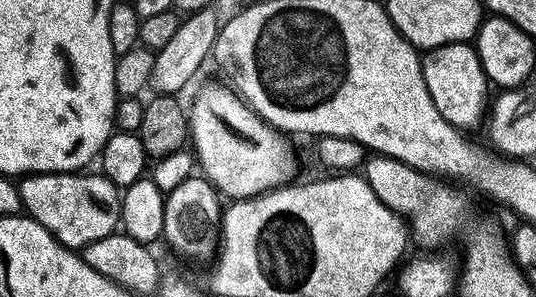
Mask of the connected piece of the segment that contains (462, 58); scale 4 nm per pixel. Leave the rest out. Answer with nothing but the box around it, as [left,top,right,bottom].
[423,43,491,127]

